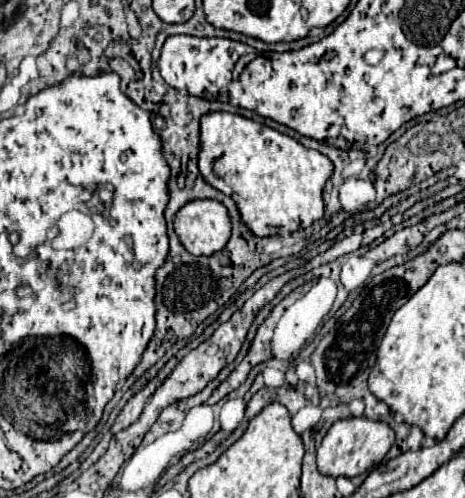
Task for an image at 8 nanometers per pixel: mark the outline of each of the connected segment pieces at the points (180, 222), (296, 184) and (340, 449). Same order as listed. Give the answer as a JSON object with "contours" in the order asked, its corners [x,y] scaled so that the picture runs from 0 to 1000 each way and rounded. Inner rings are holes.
{"contours":[[[[411,402],[376,430],[372,458],[402,506],[449,514],[488,490],[497,442],[467,402]]],[[[454,225],[432,233],[432,273],[428,273],[428,345],[445,369],[488,390],[505,410],[548,474],[591,474],[600,466],[634,466],[669,454],[695,434],[695,373],[716,349],[716,329],[703,313],[682,301],[656,297],[639,281],[578,257],[531,241],[514,229]]],[[[751,835],[751,839],[725,843],[708,859],[708,867],[699,871],[699,880],[682,904],[682,940],[690,944],[690,952],[708,952],[716,960],[772,956],[772,952],[798,944],[802,936],[819,932],[828,912],[841,904],[845,888],[849,888],[849,867],[832,847],[794,843],[785,835],[776,835],[776,839]]]]}

